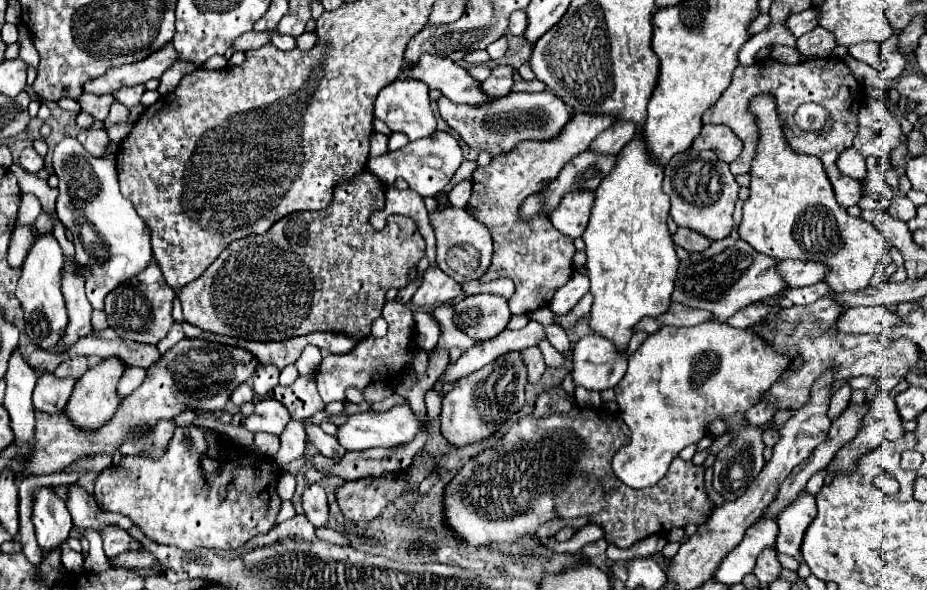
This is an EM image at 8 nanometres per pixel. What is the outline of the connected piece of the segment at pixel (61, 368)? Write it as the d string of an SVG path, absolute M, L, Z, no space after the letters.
M75 356L75 358L71 358L71 360L67 360L65 364L59 364L57 366L57 372L55 372L55 376L59 376L59 378L65 378L65 376L71 376L71 378L81 378L83 376L83 372L87 370L89 366L87 366L87 360L85 360L85 356Z

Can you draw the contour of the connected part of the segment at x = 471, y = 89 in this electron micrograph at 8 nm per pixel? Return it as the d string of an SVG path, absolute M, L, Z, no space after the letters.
M423 52L417 64L407 64L401 70L407 78L425 82L429 88L437 88L443 96L459 104L485 104L493 98L481 94L479 82L469 76L465 68L449 58L439 58Z

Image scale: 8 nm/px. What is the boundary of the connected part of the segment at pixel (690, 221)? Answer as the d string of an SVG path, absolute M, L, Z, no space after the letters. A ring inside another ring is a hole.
M687 148L685 152L679 152L677 156L673 156L667 164L665 164L665 180L663 180L663 192L671 196L671 218L675 220L677 226L685 226L685 228L693 228L695 232L705 234L711 240L721 240L727 238L729 232L733 230L733 210L735 210L735 202L739 200L739 184L735 180L735 176L729 170L729 164L719 160L717 154L713 150L693 150Z

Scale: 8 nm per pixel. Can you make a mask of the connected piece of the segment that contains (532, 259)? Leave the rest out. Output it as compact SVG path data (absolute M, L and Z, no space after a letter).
M573 114L571 122L563 128L557 140L519 144L511 154L499 156L497 160L491 160L487 168L477 168L473 172L471 206L465 206L465 210L483 222L493 238L493 260L479 282L491 282L501 276L511 278L515 282L515 294L509 298L509 308L513 314L531 314L537 308L549 306L553 294L569 282L573 274L571 260L575 254L573 240L555 230L547 216L535 216L529 224L517 220L517 208L521 208L521 200L545 188L549 180L555 180L565 162L585 152L591 140L611 124L613 120L607 116Z

